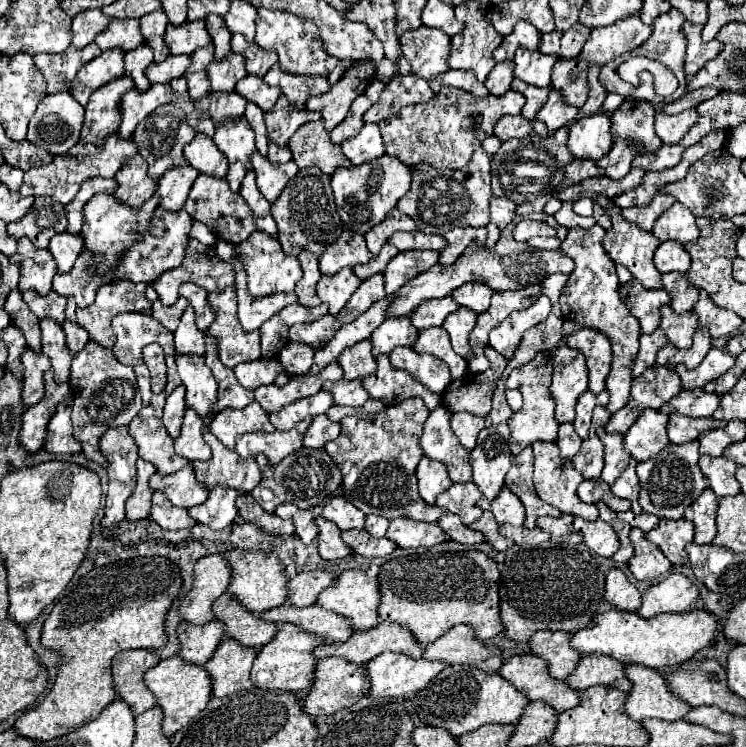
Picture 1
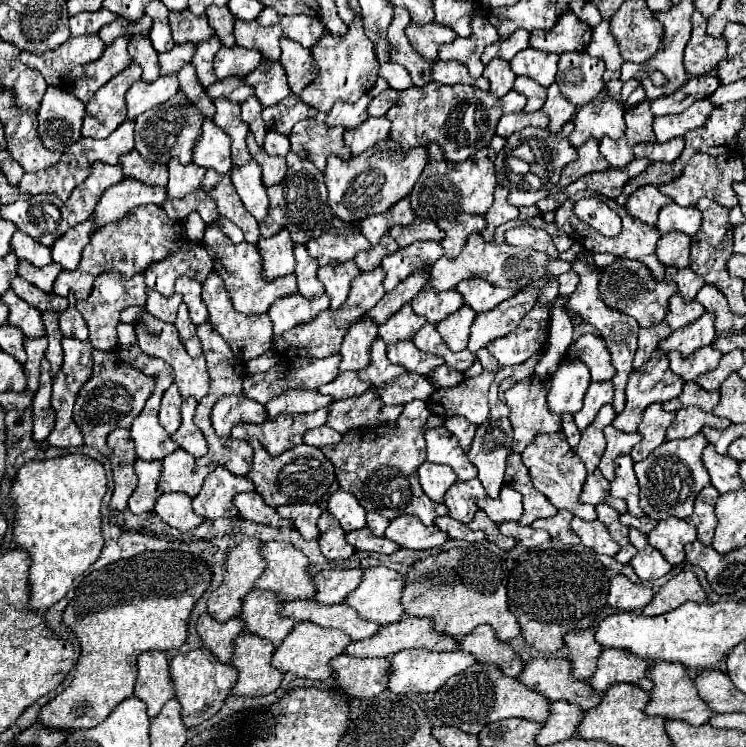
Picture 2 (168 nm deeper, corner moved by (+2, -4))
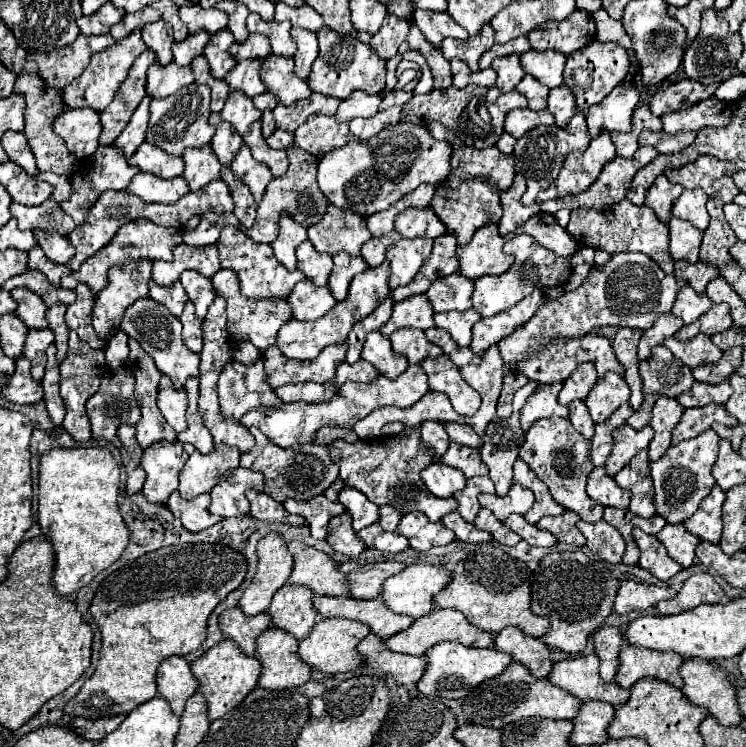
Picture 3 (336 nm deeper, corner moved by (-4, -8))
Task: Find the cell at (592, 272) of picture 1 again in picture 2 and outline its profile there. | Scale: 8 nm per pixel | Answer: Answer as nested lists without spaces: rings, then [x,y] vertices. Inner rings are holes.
[[[582,251],[580,255],[576,255],[576,259],[572,261],[572,271],[578,273],[580,283],[576,287],[576,291],[568,297],[566,301],[566,309],[574,315],[578,315],[584,323],[590,323],[592,327],[596,327],[600,331],[600,337],[604,339],[610,355],[612,355],[612,365],[616,369],[616,375],[612,377],[612,385],[614,385],[614,401],[612,407],[616,413],[620,413],[624,409],[624,387],[628,381],[628,375],[632,371],[632,359],[636,353],[636,341],[638,341],[638,331],[640,325],[636,323],[636,319],[624,315],[622,311],[614,311],[610,307],[604,305],[604,301],[600,299],[598,293],[598,283],[600,283],[600,269],[594,263],[594,253],[592,251]]]

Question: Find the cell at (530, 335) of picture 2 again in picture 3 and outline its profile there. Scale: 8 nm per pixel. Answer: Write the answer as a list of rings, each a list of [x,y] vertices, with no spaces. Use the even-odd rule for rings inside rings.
[[[618,253],[610,255],[610,261],[604,265],[592,265],[588,277],[582,281],[582,285],[574,291],[564,293],[562,297],[554,301],[546,301],[530,321],[526,321],[522,327],[518,327],[514,333],[510,333],[506,339],[500,341],[500,353],[508,365],[524,361],[528,355],[528,349],[540,349],[542,343],[546,343],[550,337],[580,337],[586,335],[598,327],[604,325],[616,325],[616,327],[634,327],[634,329],[648,329],[652,327],[654,319],[662,313],[670,313],[672,305],[676,301],[676,295],[680,287],[686,281],[678,279],[676,275],[666,275],[660,271],[660,267],[642,253]]]

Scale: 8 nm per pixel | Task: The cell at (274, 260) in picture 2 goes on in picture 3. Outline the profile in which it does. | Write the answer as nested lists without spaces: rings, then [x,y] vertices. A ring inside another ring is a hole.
[[[282,215],[280,219],[280,235],[270,243],[274,249],[276,259],[288,269],[294,271],[296,269],[296,247],[306,241],[306,227],[302,227],[302,223],[294,221],[292,215]]]

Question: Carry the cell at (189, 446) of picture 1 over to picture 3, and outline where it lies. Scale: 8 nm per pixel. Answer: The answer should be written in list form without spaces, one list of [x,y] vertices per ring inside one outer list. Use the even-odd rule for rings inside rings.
[[[198,377],[188,379],[184,389],[188,393],[188,411],[186,411],[188,429],[178,433],[178,439],[182,443],[192,443],[200,453],[208,453],[214,447],[214,441],[212,441],[210,431],[202,425],[202,419],[198,415]]]

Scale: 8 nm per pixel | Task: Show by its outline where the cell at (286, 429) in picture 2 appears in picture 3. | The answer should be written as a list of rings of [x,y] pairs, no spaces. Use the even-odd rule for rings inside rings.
[[[410,365],[398,379],[388,379],[386,375],[378,375],[374,383],[354,383],[346,381],[334,399],[326,403],[284,403],[282,407],[260,407],[242,415],[240,423],[244,427],[258,427],[272,443],[278,447],[294,447],[312,443],[316,431],[322,425],[340,425],[340,427],[354,427],[356,421],[366,417],[378,407],[394,405],[394,407],[412,407],[422,395],[428,393],[428,379],[420,365]]]

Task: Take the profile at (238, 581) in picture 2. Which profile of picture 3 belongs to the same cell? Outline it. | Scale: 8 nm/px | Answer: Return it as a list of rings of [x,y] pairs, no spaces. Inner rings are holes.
[[[270,533],[258,543],[258,557],[258,573],[238,603],[246,615],[264,613],[272,595],[286,585],[294,567],[294,559],[288,551],[288,541],[284,541],[278,533]]]

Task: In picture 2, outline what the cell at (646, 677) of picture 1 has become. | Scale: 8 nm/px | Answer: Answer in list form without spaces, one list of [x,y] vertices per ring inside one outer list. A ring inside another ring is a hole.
[[[656,663],[648,669],[648,679],[654,683],[654,687],[652,687],[650,699],[644,707],[646,715],[664,717],[664,719],[670,719],[670,721],[678,719],[678,721],[686,721],[690,725],[704,725],[712,717],[712,711],[700,699],[698,691],[694,689],[692,679],[688,677],[686,669],[680,663]]]

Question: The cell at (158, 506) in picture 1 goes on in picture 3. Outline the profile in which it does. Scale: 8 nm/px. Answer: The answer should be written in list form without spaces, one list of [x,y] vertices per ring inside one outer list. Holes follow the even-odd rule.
[[[174,491],[166,503],[170,507],[170,511],[182,521],[182,525],[192,531],[192,533],[198,533],[202,529],[208,529],[212,527],[214,523],[220,521],[220,517],[214,517],[210,511],[208,511],[208,505],[210,505],[210,493],[202,493],[190,501],[182,499],[178,495],[178,491]]]

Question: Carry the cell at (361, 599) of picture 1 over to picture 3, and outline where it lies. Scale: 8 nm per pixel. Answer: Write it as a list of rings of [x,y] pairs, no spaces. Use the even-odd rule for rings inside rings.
[[[416,563],[384,583],[382,599],[396,611],[414,619],[434,611],[434,595],[452,579],[452,571],[444,565]]]

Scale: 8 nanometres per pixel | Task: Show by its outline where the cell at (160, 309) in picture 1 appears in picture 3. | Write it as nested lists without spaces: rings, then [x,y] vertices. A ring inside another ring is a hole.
[[[150,283],[150,297],[152,299],[158,299],[162,305],[166,305],[170,309],[172,315],[180,317],[182,315],[182,309],[184,309],[184,303],[188,301],[188,295],[182,287],[182,283],[172,283],[170,287],[162,287],[158,283]]]

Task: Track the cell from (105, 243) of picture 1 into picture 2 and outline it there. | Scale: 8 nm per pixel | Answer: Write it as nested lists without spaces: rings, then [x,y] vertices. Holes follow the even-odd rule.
[[[124,179],[122,183],[110,187],[104,191],[100,201],[94,209],[94,229],[104,227],[108,223],[118,223],[124,219],[124,215],[130,215],[134,207],[146,205],[146,203],[164,203],[166,201],[166,189],[164,187],[152,187],[144,185],[134,179]]]

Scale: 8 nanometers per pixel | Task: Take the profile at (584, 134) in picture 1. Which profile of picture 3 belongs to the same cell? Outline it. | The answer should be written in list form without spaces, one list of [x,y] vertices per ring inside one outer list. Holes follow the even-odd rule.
[[[624,81],[598,105],[590,107],[586,121],[590,135],[596,137],[600,129],[606,131],[630,131],[632,113],[640,101],[640,91],[630,83]]]

